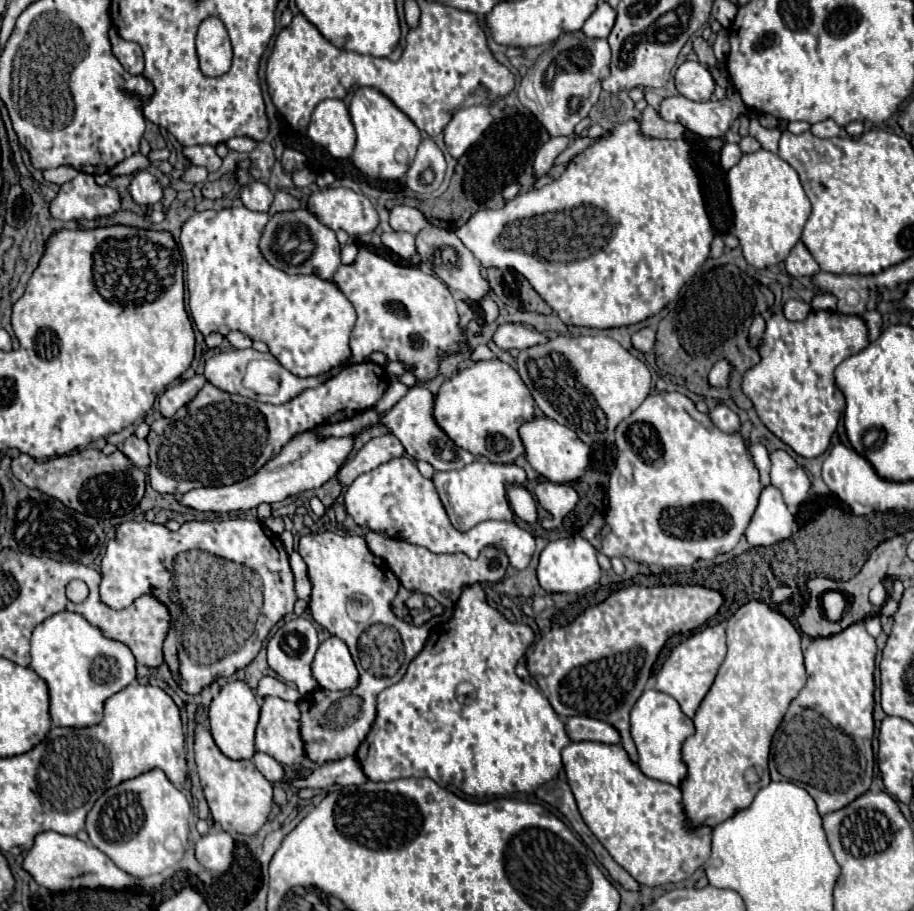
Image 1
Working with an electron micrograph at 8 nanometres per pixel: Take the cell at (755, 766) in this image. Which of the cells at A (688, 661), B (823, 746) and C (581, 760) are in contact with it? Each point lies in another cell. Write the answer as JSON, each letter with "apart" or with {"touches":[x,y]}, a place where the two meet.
{"A":{"touches":[716,672]},"B":{"touches":[791,701]},"C":{"touches":[686,814]}}

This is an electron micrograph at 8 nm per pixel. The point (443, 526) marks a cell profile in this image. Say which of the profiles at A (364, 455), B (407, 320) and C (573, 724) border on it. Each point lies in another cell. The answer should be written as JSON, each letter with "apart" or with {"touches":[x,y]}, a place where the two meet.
{"A":{"touches":[374,468]},"B":"apart","C":"apart"}

